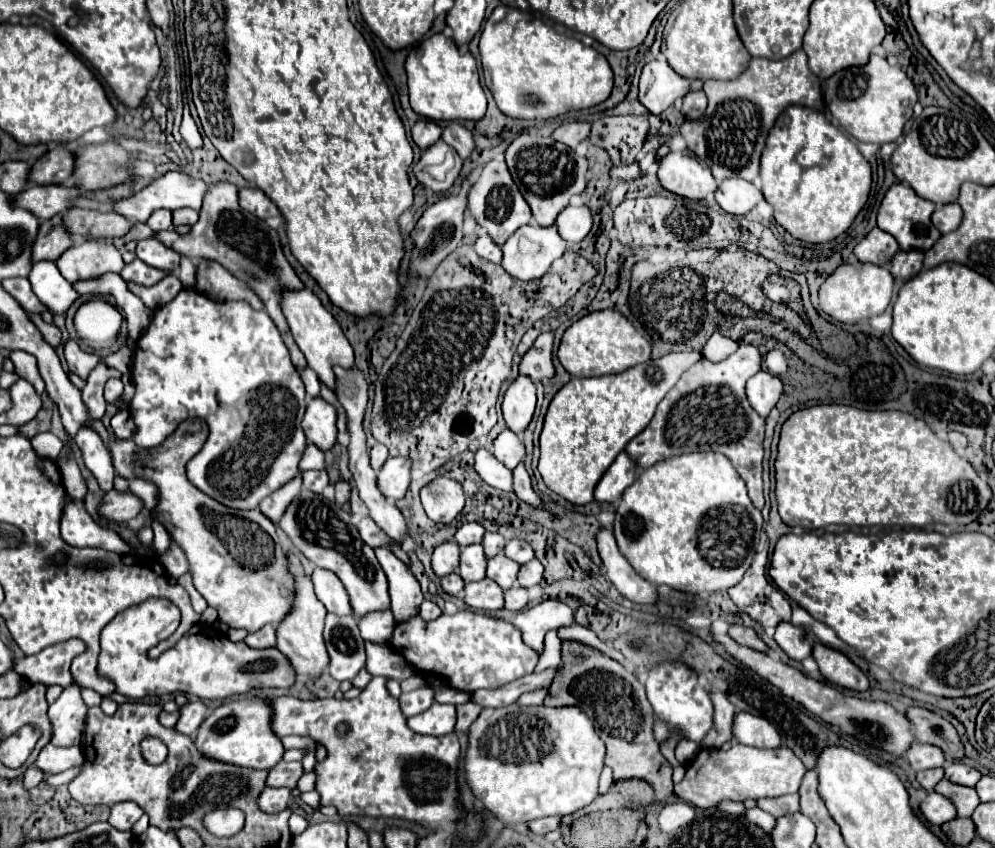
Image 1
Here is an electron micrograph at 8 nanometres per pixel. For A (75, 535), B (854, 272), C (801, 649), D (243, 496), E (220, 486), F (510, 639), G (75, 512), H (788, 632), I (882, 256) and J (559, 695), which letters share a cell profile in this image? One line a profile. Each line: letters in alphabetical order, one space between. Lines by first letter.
A G
B
C H
D E
F
I
J

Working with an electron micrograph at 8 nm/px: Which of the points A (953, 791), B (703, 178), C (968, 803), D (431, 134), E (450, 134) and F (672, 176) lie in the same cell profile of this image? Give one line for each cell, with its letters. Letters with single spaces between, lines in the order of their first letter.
A C
B F
D
E

